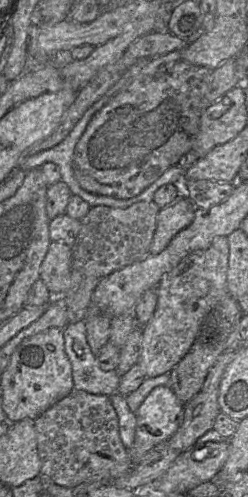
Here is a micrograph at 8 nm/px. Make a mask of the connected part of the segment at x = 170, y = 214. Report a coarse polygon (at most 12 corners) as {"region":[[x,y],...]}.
{"region":[[185,197],[161,208],[150,247],[162,252],[195,217]]}

